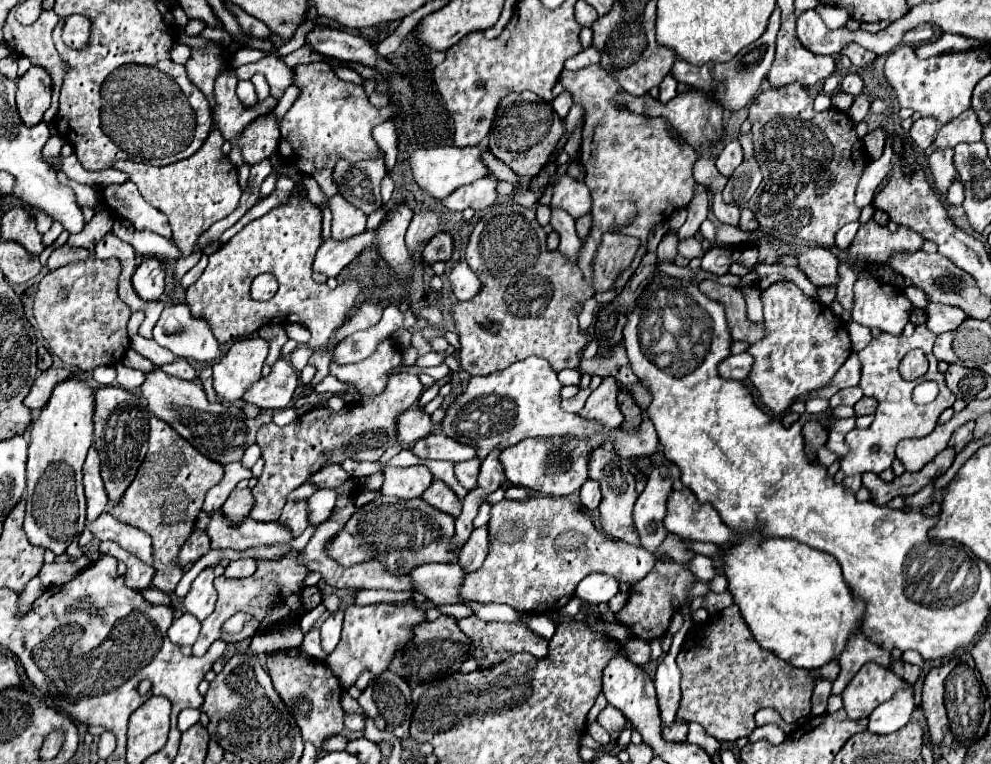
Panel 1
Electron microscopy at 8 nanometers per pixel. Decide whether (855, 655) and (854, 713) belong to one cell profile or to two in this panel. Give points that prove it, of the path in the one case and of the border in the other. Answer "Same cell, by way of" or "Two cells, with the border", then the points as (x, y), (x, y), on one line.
Two cells, with the border (842, 694), (849, 681), (865, 663), (873, 662), (881, 665), (881, 667), (890, 668)

